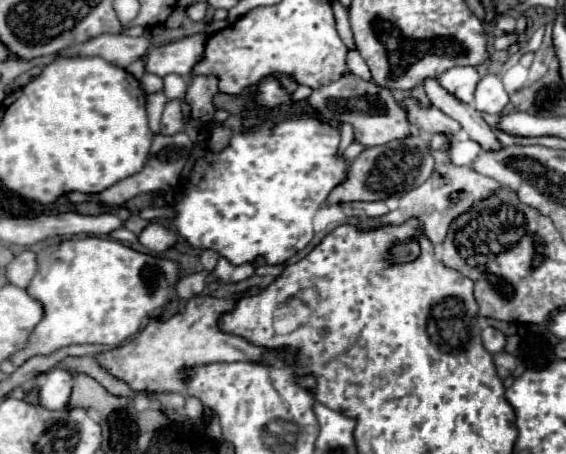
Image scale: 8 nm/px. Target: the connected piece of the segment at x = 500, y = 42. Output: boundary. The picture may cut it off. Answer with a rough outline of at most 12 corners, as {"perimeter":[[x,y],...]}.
{"perimeter":[[514,31],[496,38],[492,47],[505,50],[518,40]]}

